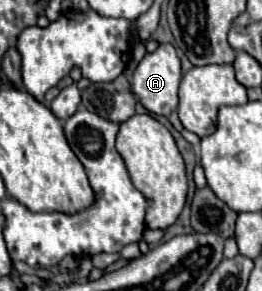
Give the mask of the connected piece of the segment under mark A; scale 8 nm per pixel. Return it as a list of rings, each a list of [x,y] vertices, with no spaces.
[[[159,44],[153,54],[145,54],[133,72],[131,92],[139,98],[143,108],[157,116],[169,116],[177,108],[177,90],[181,82],[181,64],[175,48],[171,44]]]

